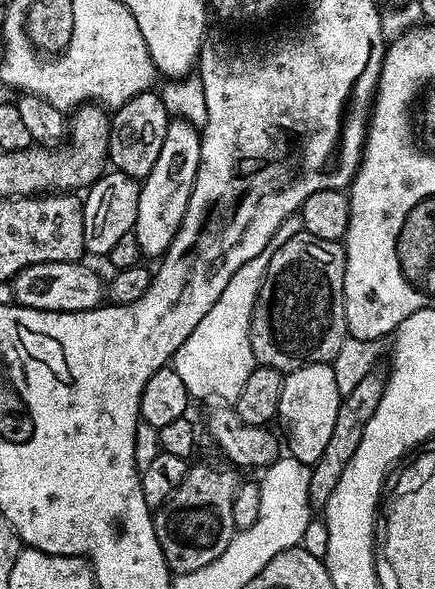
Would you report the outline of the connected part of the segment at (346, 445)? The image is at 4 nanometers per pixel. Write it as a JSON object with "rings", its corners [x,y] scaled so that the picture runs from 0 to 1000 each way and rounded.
{"rings":[[[867,633],[839,635],[834,645],[825,645],[825,652],[816,652],[807,666],[789,671],[770,711],[770,728],[761,733],[752,762],[710,800],[713,861],[747,861],[761,835],[770,835],[770,822],[779,822],[779,808],[789,808],[789,795],[807,788],[807,774],[816,774],[816,761],[825,761],[825,747],[834,747],[834,733],[844,733],[844,720],[853,720],[853,706],[862,706],[862,693],[871,693],[871,679],[880,679],[887,637]]]}

